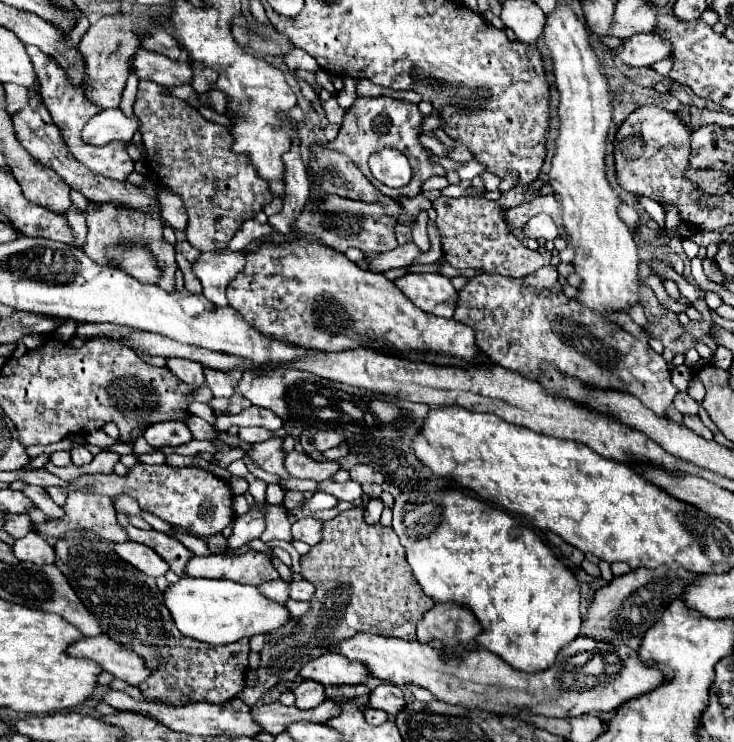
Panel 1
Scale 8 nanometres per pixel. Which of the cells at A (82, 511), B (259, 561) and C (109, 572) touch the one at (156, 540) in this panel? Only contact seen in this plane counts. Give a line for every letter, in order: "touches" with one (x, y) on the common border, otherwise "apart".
A: touches (122, 526)
B: touches (185, 565)
C: apart

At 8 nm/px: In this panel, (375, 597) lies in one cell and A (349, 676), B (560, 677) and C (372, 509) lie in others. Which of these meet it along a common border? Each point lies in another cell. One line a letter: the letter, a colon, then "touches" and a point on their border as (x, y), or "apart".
A: touches (308, 660)
B: touches (370, 633)
C: touches (366, 522)

